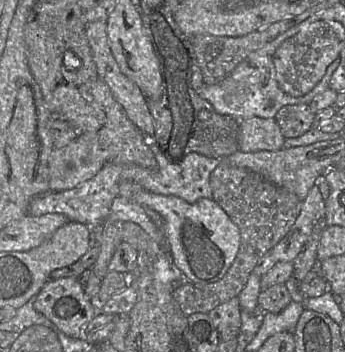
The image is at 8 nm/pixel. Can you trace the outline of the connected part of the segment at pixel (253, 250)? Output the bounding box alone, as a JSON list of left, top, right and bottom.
[173,159,303,317]

